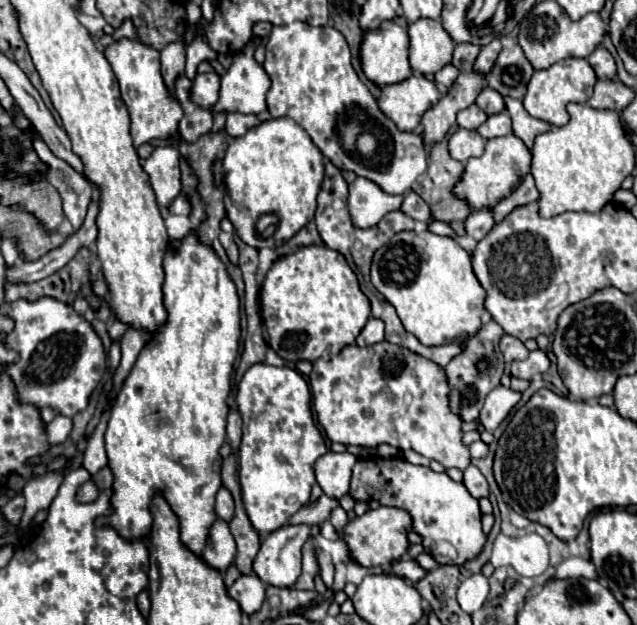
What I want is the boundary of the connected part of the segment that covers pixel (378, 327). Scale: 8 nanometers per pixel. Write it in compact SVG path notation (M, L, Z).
M370 318L364 326L364 330L360 332L360 336L364 338L366 344L374 344L374 342L382 342L384 340L384 322L380 318Z

